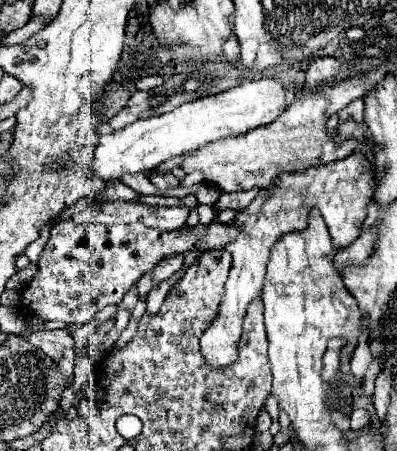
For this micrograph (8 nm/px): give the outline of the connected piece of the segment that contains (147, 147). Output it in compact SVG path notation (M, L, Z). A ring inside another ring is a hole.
M274 79L244 81L242 85L228 89L224 93L182 103L172 113L138 119L136 123L120 129L120 131L102 135L98 141L98 147L96 147L94 169L96 169L98 177L102 177L104 181L118 179L124 173L150 171L152 167L168 161L170 157L200 149L204 143L242 135L256 127L268 125L276 117L280 117L284 109L286 109L286 95L278 81L274 81Z

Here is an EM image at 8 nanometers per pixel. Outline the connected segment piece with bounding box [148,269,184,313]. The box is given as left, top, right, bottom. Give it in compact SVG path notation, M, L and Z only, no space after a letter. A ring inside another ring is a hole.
M180 269L178 273L174 273L170 279L166 279L164 283L160 283L158 287L154 287L154 289L148 293L148 313L158 313L158 309L160 309L160 305L162 305L164 297L168 295L170 287L182 277L182 273L184 273L184 269Z

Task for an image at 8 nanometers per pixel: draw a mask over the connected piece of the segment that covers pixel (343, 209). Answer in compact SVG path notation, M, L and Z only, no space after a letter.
M354 151L346 159L338 163L328 163L324 167L312 167L304 173L292 173L282 177L280 183L272 185L266 191L260 191L258 197L246 207L240 209L236 219L230 225L238 227L238 235L224 249L232 253L232 269L230 277L224 285L224 299L220 303L218 319L208 327L208 331L200 337L202 353L210 367L228 367L236 359L236 343L240 339L242 321L246 315L246 307L252 299L262 295L262 281L268 263L268 255L272 245L280 239L280 235L298 231L306 227L306 219L312 207L320 209L324 221L328 223L332 241L336 249L344 249L358 235L362 221L366 219L366 207L374 199L374 189L378 185L374 161L366 159L364 153Z

